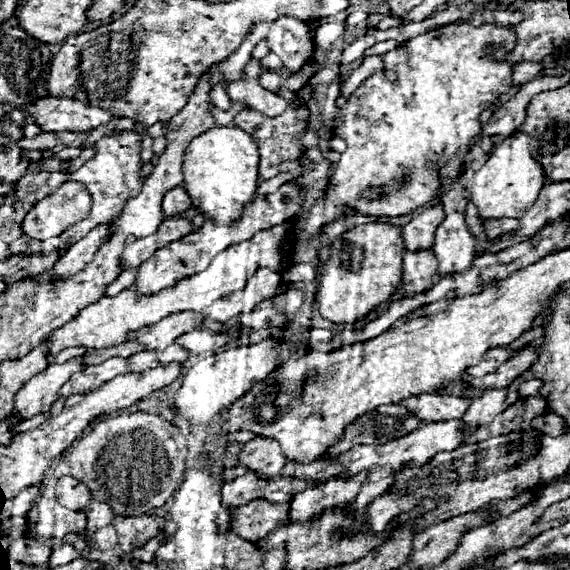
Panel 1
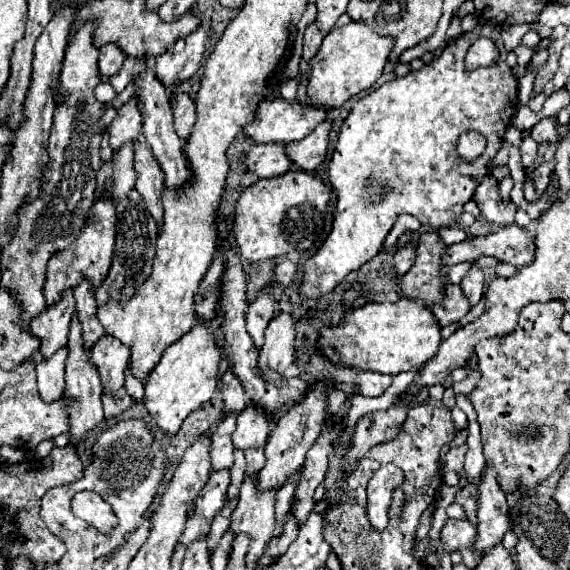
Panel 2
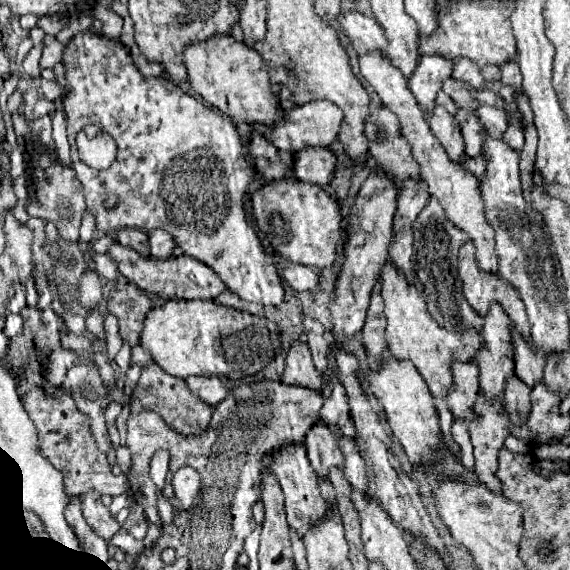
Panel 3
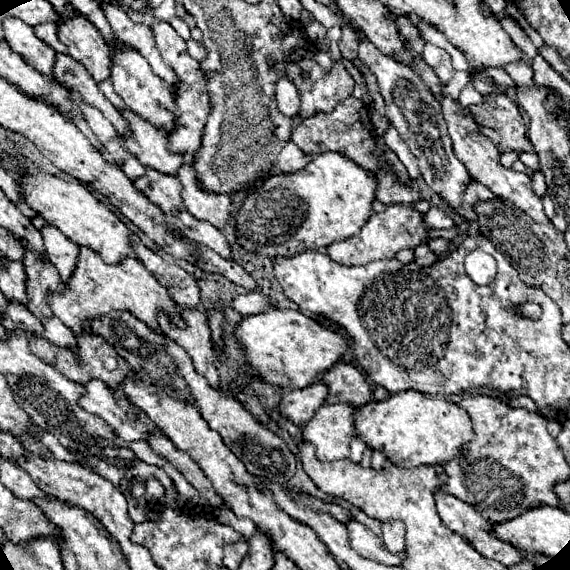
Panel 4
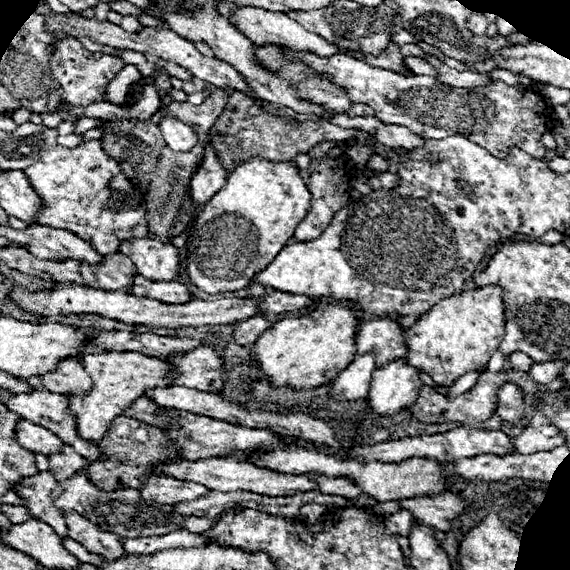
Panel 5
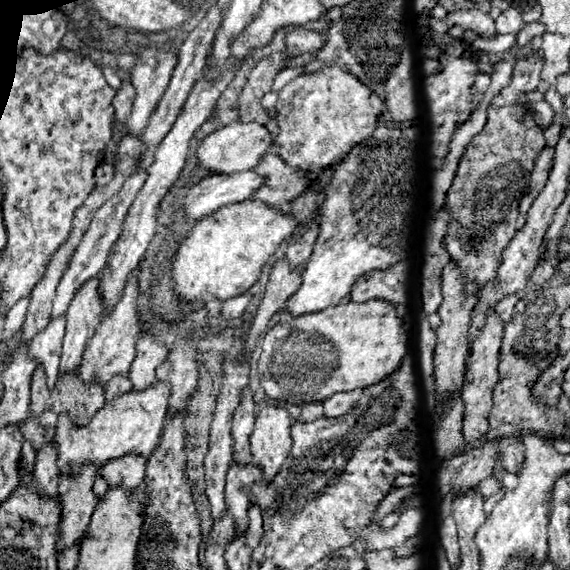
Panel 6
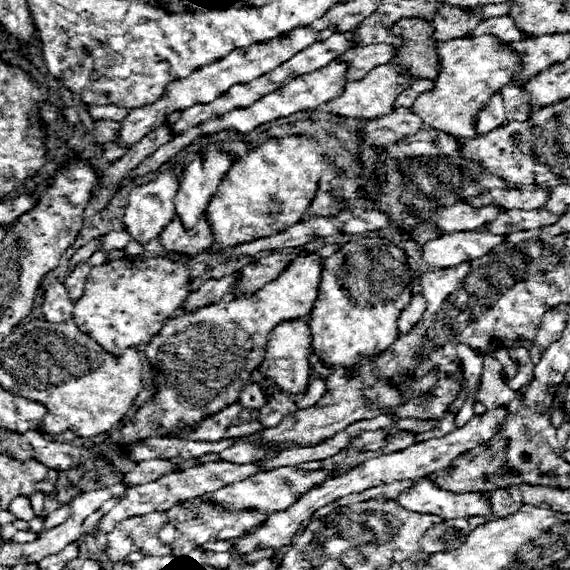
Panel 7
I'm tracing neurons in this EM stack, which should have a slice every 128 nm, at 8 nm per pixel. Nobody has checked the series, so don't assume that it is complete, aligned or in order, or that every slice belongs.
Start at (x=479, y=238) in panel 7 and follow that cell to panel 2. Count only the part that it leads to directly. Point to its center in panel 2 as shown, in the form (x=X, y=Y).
(x=277, y=353)

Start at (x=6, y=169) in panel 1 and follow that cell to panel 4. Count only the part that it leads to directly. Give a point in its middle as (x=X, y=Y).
(x=368, y=15)

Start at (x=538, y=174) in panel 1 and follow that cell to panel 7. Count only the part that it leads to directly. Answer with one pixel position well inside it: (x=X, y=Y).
(x=124, y=302)

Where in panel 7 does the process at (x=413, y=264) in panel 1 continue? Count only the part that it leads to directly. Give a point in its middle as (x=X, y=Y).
(x=200, y=182)

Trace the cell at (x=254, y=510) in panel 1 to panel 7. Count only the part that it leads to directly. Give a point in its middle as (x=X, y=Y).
(x=503, y=27)

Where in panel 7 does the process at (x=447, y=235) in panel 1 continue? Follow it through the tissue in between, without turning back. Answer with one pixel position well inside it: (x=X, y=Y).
(x=151, y=206)

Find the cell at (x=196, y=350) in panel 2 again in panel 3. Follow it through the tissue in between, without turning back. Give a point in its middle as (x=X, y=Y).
(x=410, y=409)

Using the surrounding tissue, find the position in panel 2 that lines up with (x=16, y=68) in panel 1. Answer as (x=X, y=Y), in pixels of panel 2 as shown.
(x=535, y=523)

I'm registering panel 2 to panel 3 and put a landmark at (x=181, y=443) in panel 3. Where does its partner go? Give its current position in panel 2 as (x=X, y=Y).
(x=388, y=443)

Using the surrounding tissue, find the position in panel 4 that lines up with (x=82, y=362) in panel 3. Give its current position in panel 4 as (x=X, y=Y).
(x=422, y=117)

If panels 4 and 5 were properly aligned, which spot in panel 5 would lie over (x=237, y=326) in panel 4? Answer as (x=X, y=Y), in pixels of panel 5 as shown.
(x=271, y=346)

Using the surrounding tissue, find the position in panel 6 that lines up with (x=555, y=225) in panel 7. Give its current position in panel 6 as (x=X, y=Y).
(x=248, y=555)

